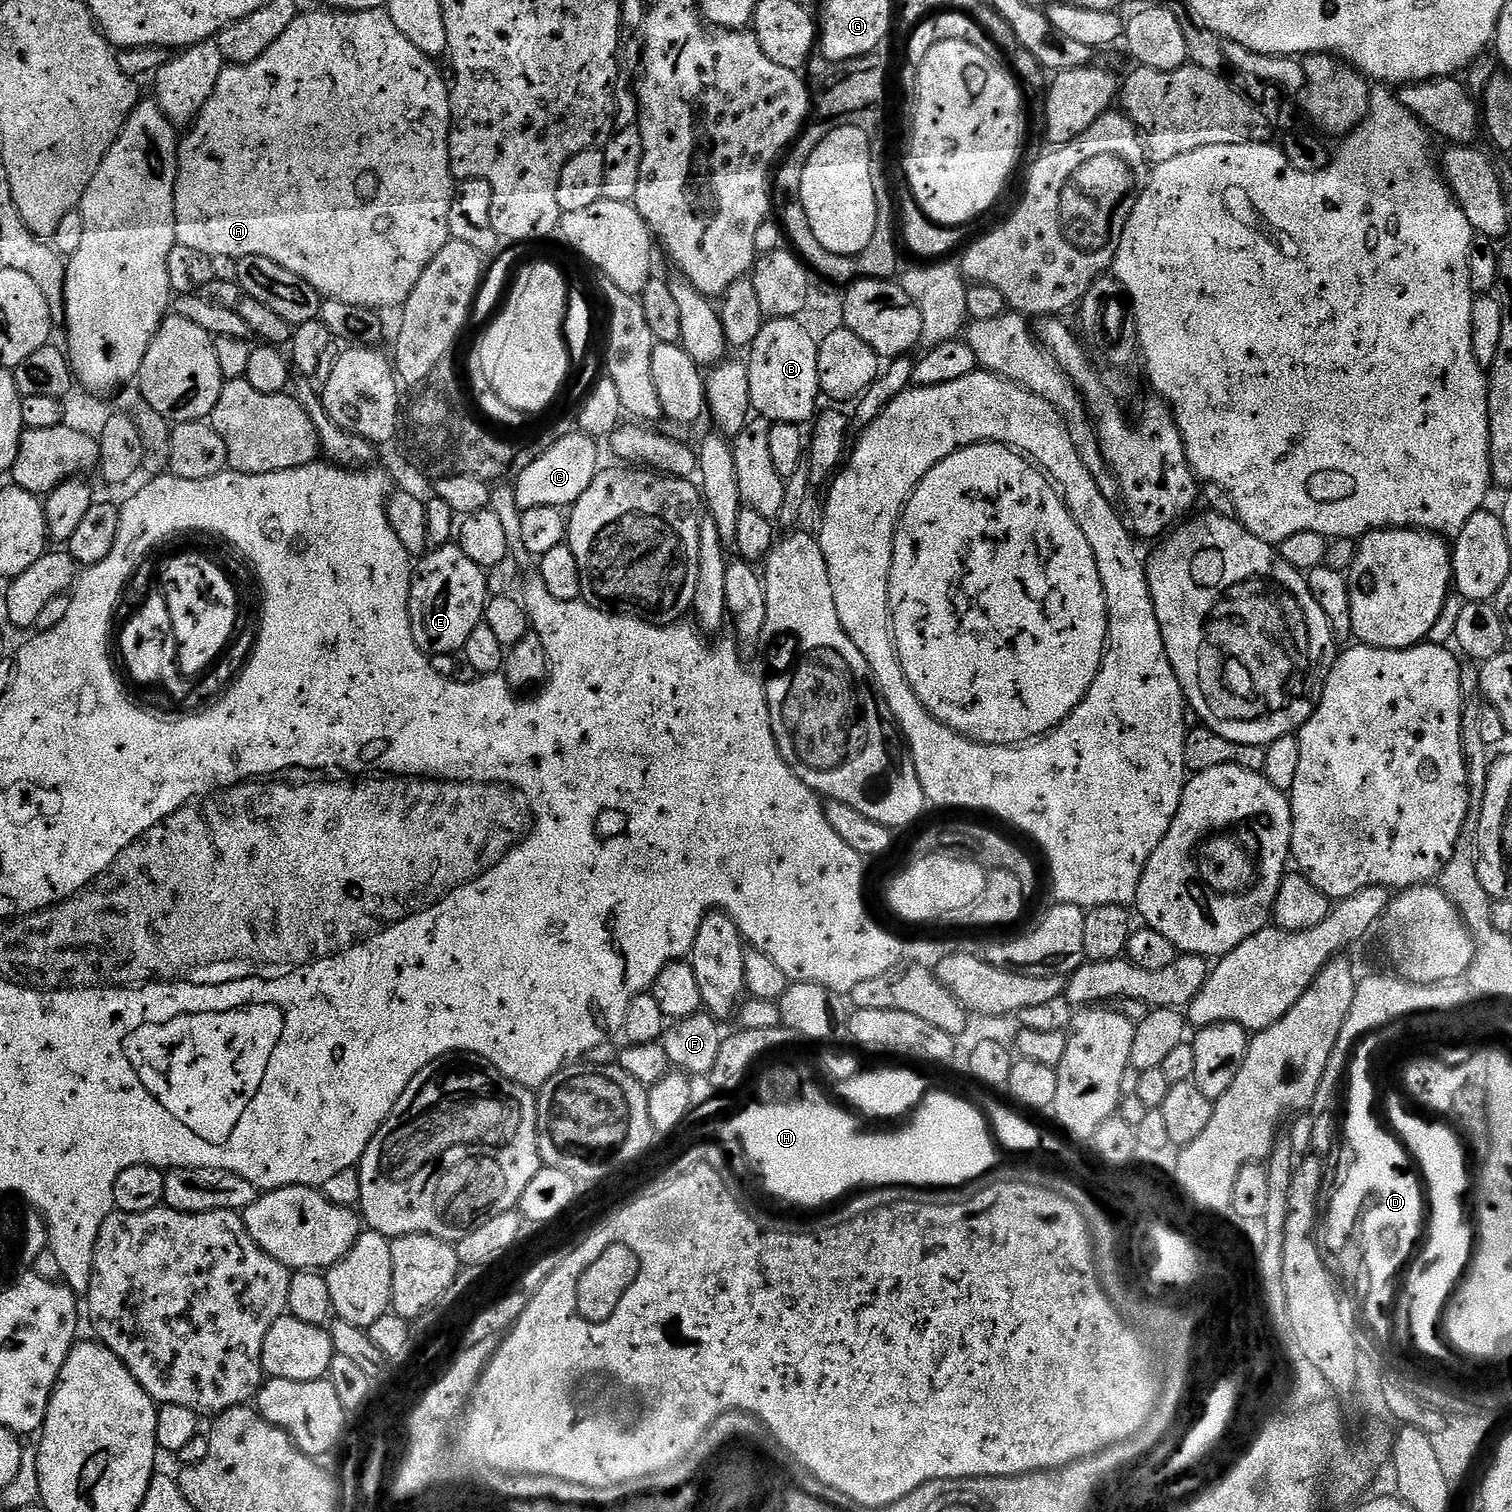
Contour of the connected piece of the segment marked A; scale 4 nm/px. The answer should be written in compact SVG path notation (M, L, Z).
M384 8L365 12L304 12L301 11L286 26L282 38L249 64L229 63L216 77L216 85L204 105L191 121L192 129L179 140L174 152L176 181L174 210L176 238L182 246L202 250L207 256L229 256L236 261L247 256L270 258L278 266L286 266L290 274L298 274L320 292L324 300L350 302L373 310L399 309L410 298L418 278L438 250L450 239L450 202L454 177L448 153L450 123L450 88L440 77L433 59L422 54L414 42L402 38L398 26Z

